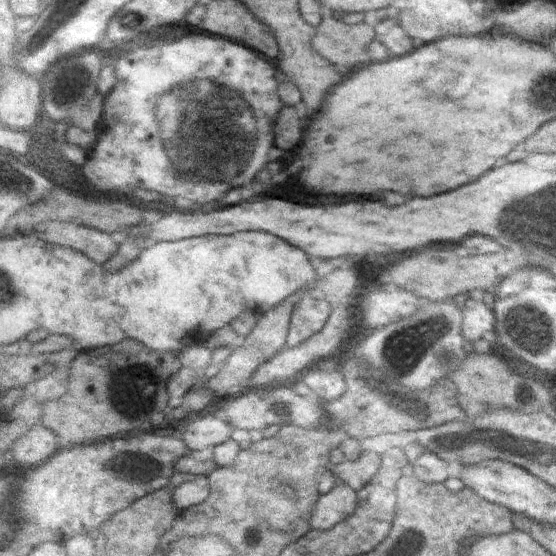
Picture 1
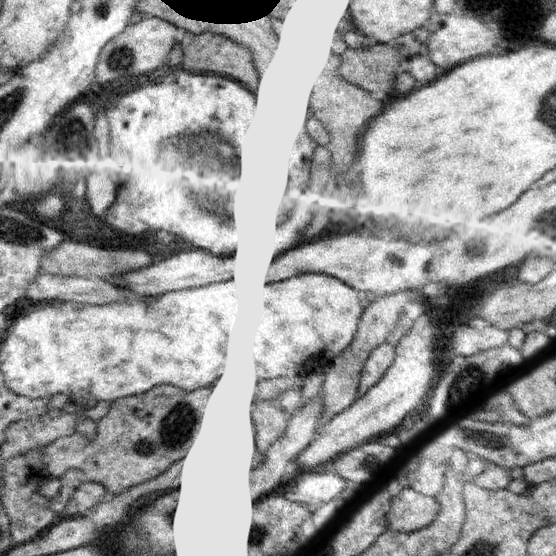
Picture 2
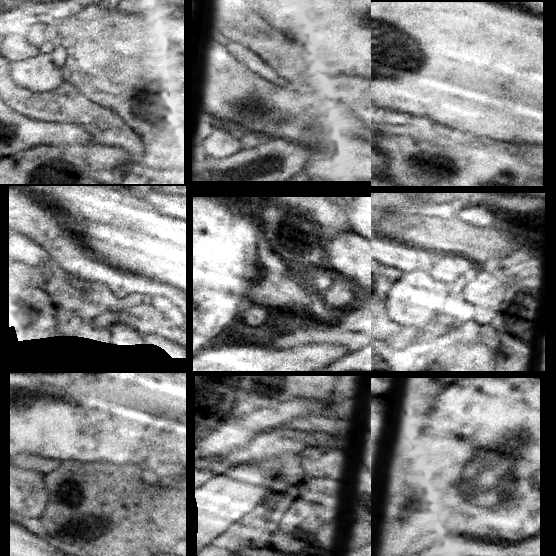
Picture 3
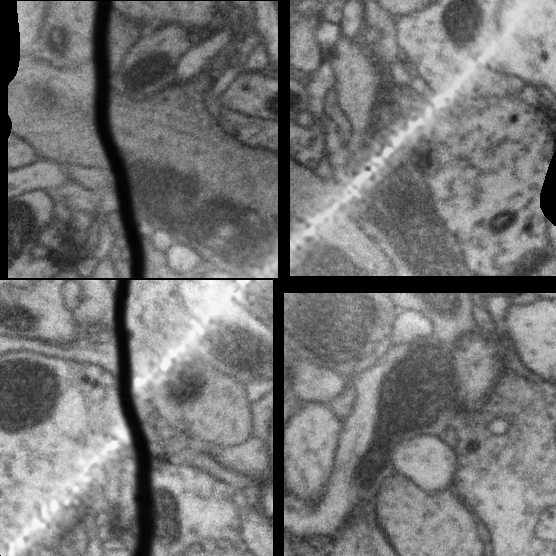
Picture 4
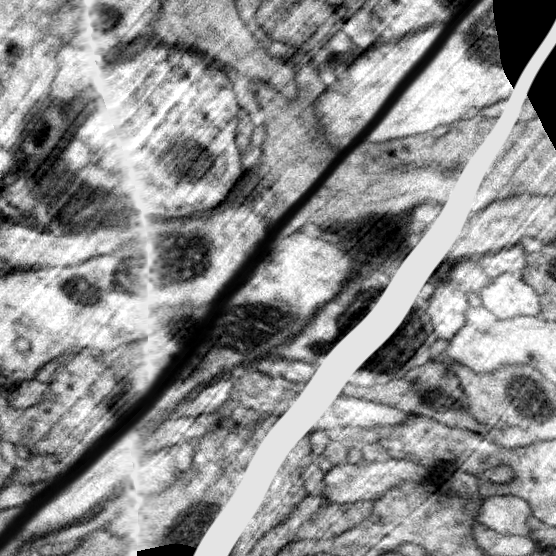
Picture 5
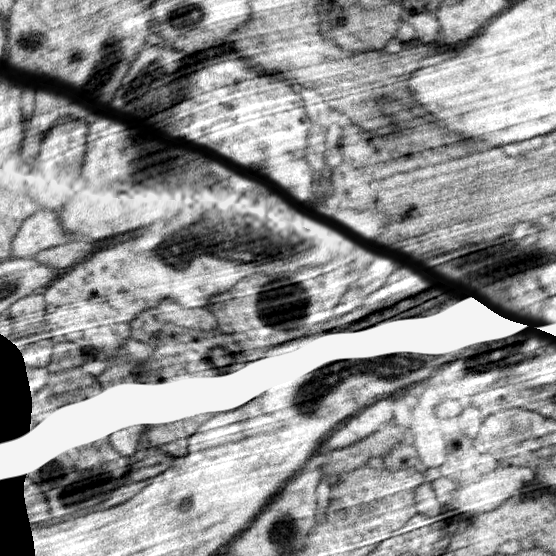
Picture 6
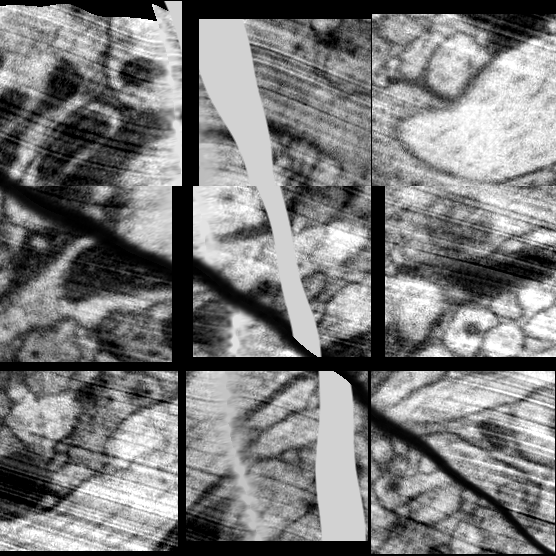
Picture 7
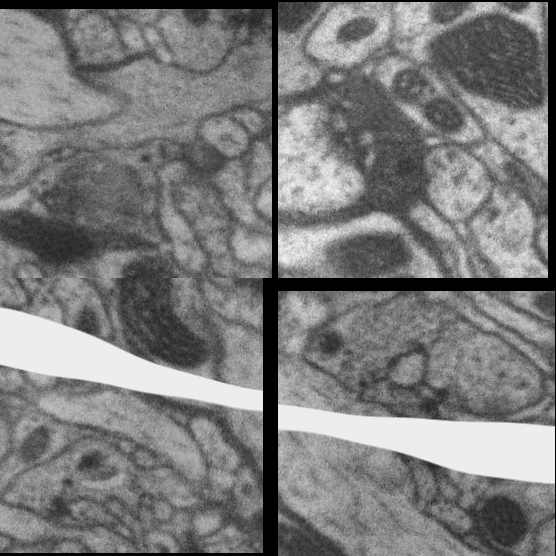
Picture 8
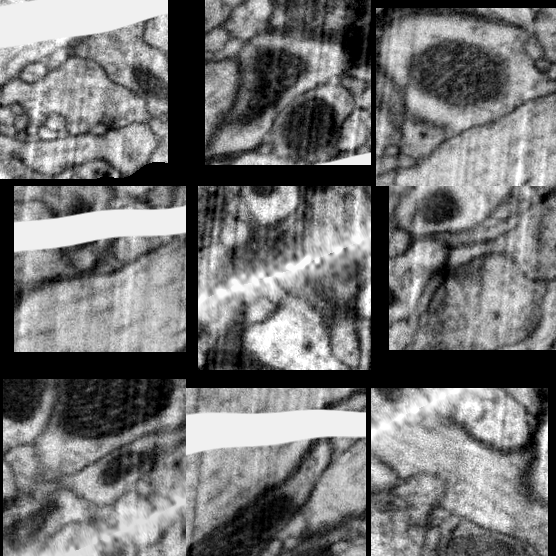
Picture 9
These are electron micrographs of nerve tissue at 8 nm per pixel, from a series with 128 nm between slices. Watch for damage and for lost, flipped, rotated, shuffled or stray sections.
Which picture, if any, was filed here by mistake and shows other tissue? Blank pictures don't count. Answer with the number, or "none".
4

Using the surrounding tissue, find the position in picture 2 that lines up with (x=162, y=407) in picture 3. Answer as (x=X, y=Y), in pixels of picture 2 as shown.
(x=90, y=344)

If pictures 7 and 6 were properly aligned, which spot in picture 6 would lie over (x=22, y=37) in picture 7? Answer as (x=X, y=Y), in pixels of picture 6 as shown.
(x=76, y=2)

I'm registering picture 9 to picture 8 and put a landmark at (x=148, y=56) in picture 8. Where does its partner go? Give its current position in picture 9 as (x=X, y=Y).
(x=443, y=421)

